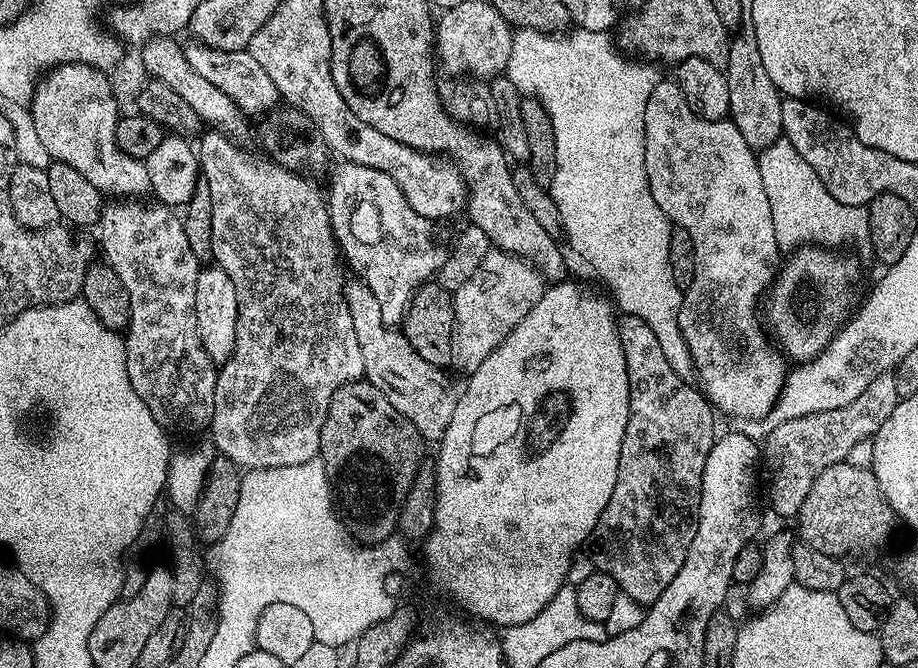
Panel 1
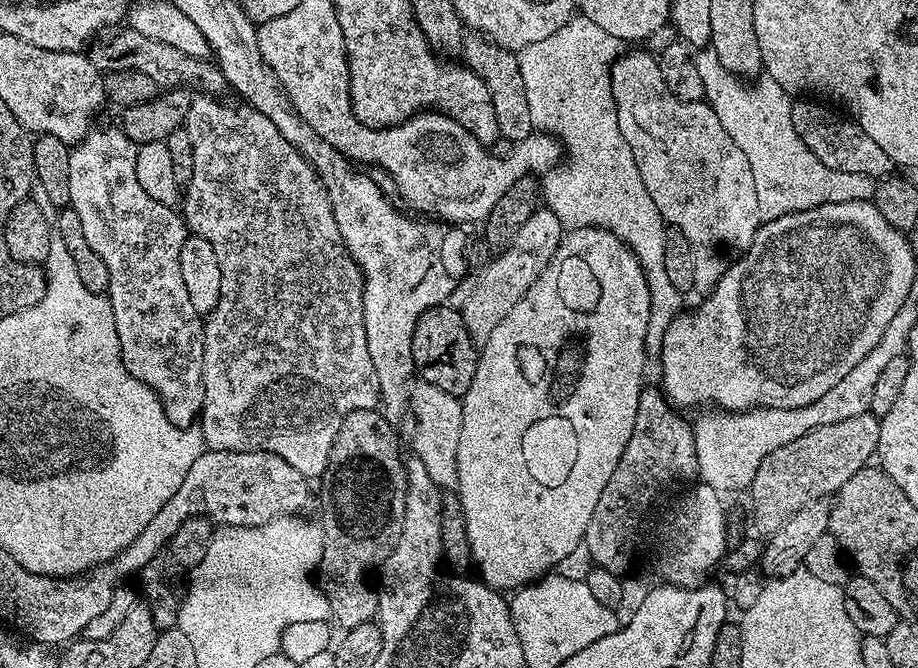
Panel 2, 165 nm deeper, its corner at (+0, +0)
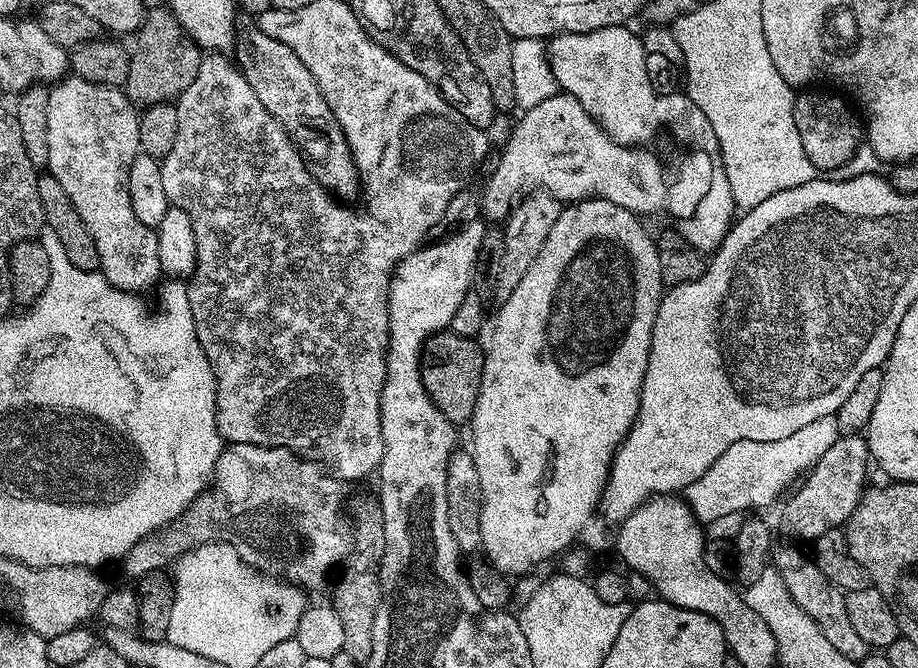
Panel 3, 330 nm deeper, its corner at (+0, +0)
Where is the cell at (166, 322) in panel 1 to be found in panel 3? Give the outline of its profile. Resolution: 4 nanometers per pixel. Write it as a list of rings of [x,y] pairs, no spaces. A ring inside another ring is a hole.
[[[69,74],[51,85],[48,94],[48,117],[50,158],[47,171],[54,178],[58,178],[58,182],[62,182],[66,194],[70,194],[70,202],[74,202],[74,210],[78,210],[82,222],[86,222],[86,230],[90,230],[90,238],[94,238],[94,246],[98,246],[99,271],[104,273],[104,277],[115,288],[124,292],[144,294],[147,288],[155,289],[156,279],[161,279],[162,276],[156,229],[146,226],[138,218],[138,214],[134,214],[128,189],[130,166],[140,152],[140,118],[137,105],[133,104],[121,89],[98,86],[94,82],[86,82],[86,78]]]

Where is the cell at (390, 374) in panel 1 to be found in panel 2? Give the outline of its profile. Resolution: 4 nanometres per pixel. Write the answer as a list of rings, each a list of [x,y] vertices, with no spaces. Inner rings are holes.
[[[423,382],[413,383],[410,397],[410,420],[416,423],[416,433],[412,436],[412,448],[415,459],[426,466],[426,474],[434,481],[434,486],[441,490],[458,489],[458,437],[462,435],[462,400],[459,396],[446,394],[444,390],[438,390],[438,386]]]

